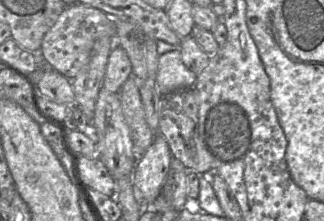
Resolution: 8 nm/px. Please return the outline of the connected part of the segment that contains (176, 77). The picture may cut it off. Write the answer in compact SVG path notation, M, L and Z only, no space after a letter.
M179 49L158 57L156 85L161 95L194 87L196 81L197 75L183 63Z

